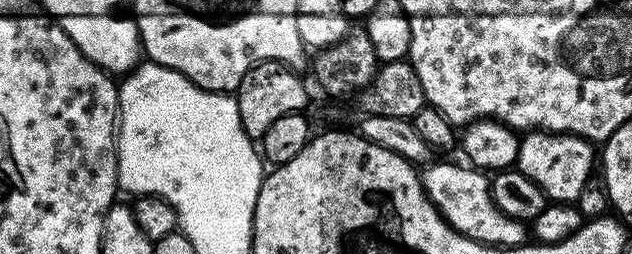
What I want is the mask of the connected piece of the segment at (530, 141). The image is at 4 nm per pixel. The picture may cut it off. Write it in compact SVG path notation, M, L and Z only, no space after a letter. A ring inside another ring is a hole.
M530 131L520 136L516 170L521 171L542 190L549 201L576 204L595 171L595 147L590 140L568 133Z

